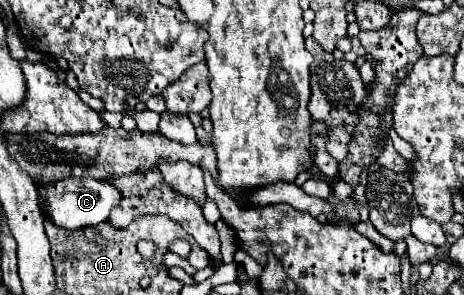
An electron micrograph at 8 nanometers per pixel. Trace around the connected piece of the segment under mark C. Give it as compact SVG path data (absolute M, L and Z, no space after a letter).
M59 179L39 187L37 191L39 191L39 205L43 209L43 215L57 227L69 231L81 227L95 227L107 221L111 209L121 201L121 193L111 183L97 179Z

